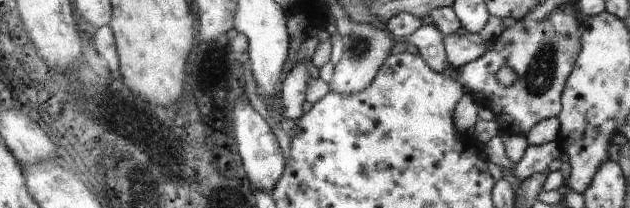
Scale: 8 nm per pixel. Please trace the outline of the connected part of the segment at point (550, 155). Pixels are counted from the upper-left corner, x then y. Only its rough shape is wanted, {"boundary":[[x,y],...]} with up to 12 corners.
{"boundary":[[555,140],[529,144],[514,165],[514,177],[523,182],[548,171],[551,161],[563,154]]}

